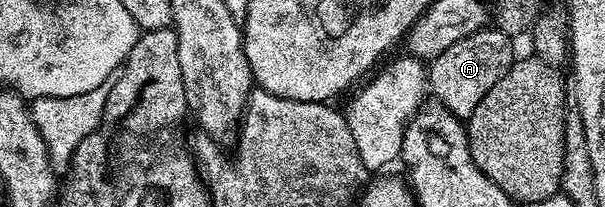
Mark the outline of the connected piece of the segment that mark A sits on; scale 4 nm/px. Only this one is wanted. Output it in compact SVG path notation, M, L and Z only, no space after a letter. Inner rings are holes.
M486 27L467 39L459 39L455 47L447 47L443 55L434 57L427 65L427 89L438 97L440 108L458 119L468 119L480 101L504 73L513 65L514 42L496 27Z

